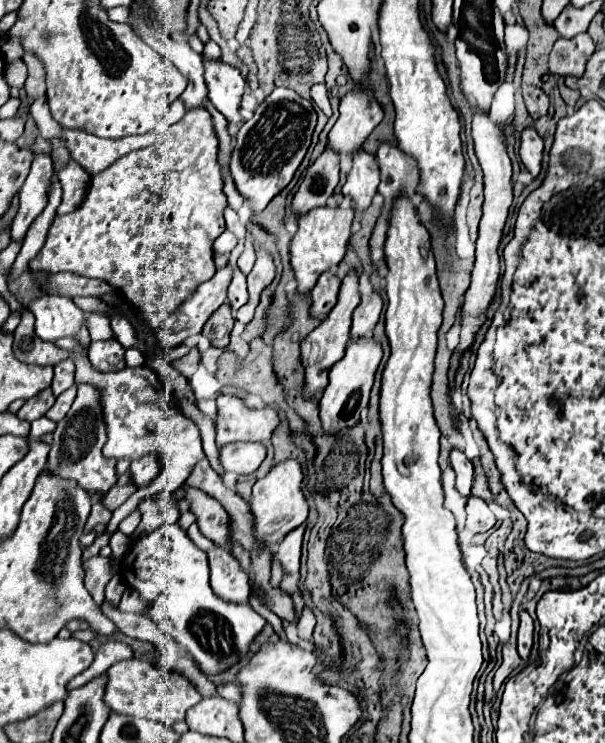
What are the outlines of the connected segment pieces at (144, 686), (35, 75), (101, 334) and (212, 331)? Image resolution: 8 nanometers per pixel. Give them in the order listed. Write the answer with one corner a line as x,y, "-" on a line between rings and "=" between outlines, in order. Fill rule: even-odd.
126,659
114,663
106,673
104,687
104,703
124,715
144,717
152,721
160,721
166,727
172,727
176,721
182,721
186,711
196,705
202,695
194,689
194,685
176,671
164,671
158,663
150,663
146,659
=
24,53
24,61
26,61
26,67
28,67
28,79
24,83
24,89
26,89
26,93
32,99
40,99
44,95
44,91
46,91
46,85
44,85
44,67
30,53
=
88,313
88,319
86,319
86,327
90,331
90,337
96,341
96,339
112,339
114,333
110,329
110,319
108,315
104,313
=
224,303
224,307
220,307
220,311
212,315
212,319
208,319
208,323
202,329
202,335
208,337
214,347
226,347
232,327
234,327
234,317
230,313
230,305

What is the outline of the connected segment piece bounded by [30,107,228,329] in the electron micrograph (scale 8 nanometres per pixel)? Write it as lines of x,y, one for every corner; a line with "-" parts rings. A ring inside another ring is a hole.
194,107
170,127
170,137
156,137
150,147
122,155
104,171
92,175
84,203
76,211
54,219
46,245
30,261
30,269
50,273
72,271
104,279
124,293
148,327
158,329
200,283
216,273
212,243
226,229
224,207
228,207
228,201
218,163
218,137
212,115
202,107

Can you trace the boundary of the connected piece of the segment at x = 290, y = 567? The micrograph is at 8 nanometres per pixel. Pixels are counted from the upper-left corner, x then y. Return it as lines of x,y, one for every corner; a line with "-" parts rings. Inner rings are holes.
304,525
296,527
286,535
282,543
278,543
274,559
282,565
286,575
294,575
300,569
300,549
302,549
302,535
304,535

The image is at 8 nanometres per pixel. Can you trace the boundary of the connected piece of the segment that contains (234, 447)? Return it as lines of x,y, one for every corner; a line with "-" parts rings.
228,443
220,449
220,465
224,471
236,475
254,473
266,457
266,449
262,443

